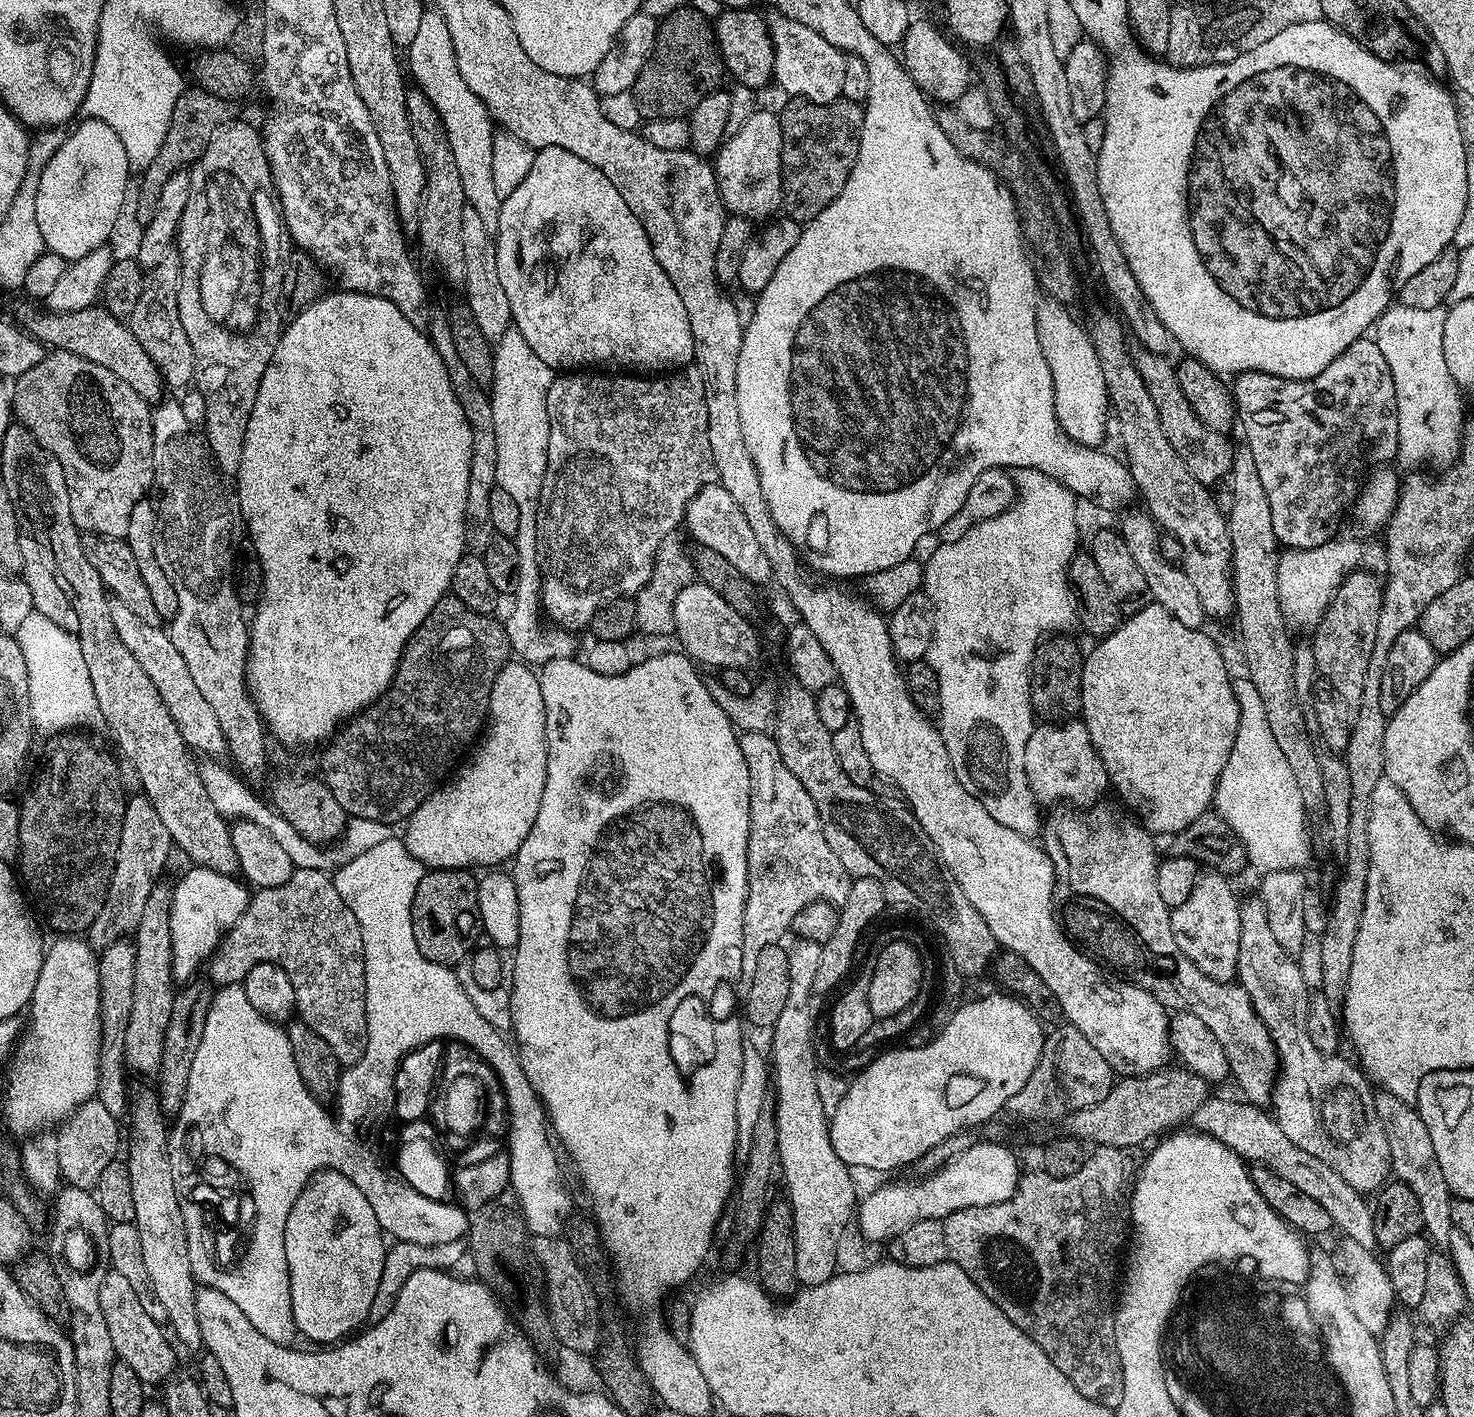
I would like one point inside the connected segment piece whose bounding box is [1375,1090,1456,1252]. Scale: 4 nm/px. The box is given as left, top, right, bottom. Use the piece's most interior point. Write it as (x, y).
(1414, 1162)

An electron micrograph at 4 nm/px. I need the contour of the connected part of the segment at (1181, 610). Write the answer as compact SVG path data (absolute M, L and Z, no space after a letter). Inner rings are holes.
M1147 514L1128 516L1118 524L1118 531L1123 536L1130 555L1134 557L1134 562L1138 562L1138 570L1142 570L1142 575L1146 578L1146 586L1150 586L1151 599L1162 605L1174 620L1182 622L1182 626L1203 629L1206 617L1190 578L1186 578L1183 567L1166 563L1162 554L1158 554L1160 532L1156 521Z

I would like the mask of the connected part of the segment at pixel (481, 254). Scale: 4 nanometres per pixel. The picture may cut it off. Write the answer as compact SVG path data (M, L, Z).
M467 206L462 210L462 267L463 291L468 292L467 315L472 317L488 340L496 342L512 324L510 298L506 298L506 290L502 290L502 282L498 278L498 258L493 233L486 230L478 213Z

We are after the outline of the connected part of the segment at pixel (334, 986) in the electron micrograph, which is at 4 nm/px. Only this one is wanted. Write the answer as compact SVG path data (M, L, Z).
M297 867L291 878L286 882L282 882L282 886L270 886L269 888L253 891L248 897L248 905L242 914L242 918L238 918L238 922L234 922L231 930L224 934L220 945L212 953L207 968L209 967L208 972L212 975L210 977L211 983L216 986L223 986L226 984L240 984L246 978L246 974L250 970L254 970L256 964L276 964L282 970L286 970L286 974L290 978L290 986L294 986L296 1012L299 1019L306 1026L310 1026L310 1030L314 1030L314 1034L318 1034L318 1038L326 1038L326 1046L330 1046L330 1050L334 1050L334 1059L341 1066L356 1065L362 1059L367 1046L366 970L364 969L362 930L358 930L358 918L354 918L354 910L350 910L350 906L346 906L346 902L342 902L342 894L338 894L336 881L329 873L327 876L320 868Z

